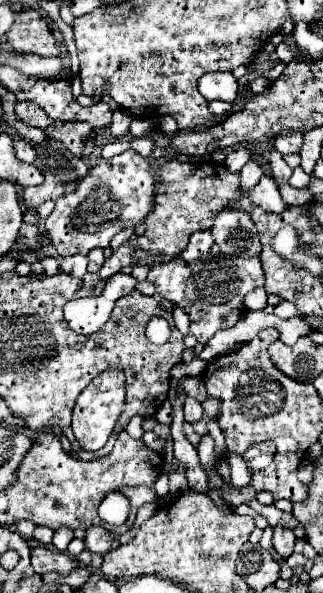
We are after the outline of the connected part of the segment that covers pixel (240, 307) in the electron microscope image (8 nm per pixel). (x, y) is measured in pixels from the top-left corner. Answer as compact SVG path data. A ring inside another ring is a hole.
M225 255L223 259L209 259L209 261L169 261L155 265L147 279L155 283L157 293L163 299L173 301L175 305L183 307L191 317L189 333L195 335L195 339L205 345L219 329L233 327L243 315L245 305L243 299L249 291L255 287L265 285L263 269L259 257L237 257L237 255Z

